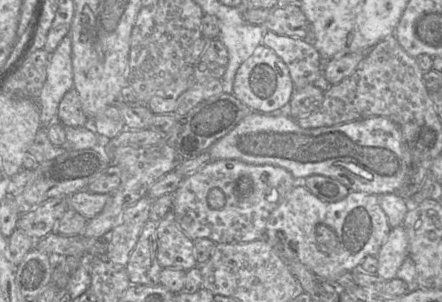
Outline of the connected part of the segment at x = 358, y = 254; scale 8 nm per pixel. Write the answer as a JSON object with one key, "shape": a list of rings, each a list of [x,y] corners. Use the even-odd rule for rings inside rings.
{"shape":[[[297,182],[270,214],[265,239],[271,246],[275,246],[285,237],[301,263],[320,279],[335,284],[343,274],[359,269],[367,256],[376,256],[391,229],[380,206],[379,196],[351,191],[340,201],[324,202],[310,192],[303,182]],[[319,224],[332,229],[339,240],[338,247],[331,254],[323,253],[317,246],[315,228]]]}

